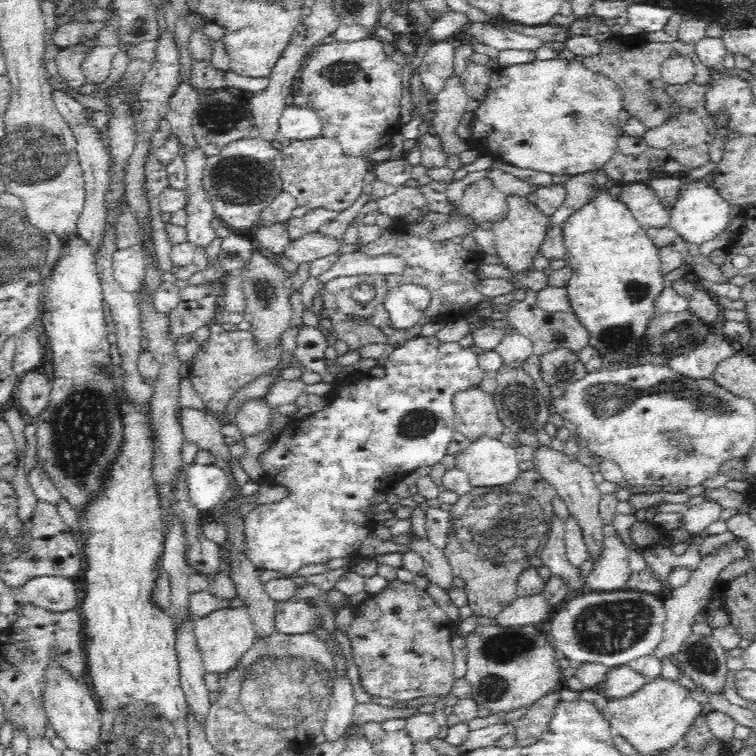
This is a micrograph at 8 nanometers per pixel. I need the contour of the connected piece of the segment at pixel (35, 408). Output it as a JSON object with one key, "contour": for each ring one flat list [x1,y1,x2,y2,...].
{"contour":[[39,370,27,372,18,378,14,404,24,408,31,418,36,418,46,408,51,388,50,380]]}

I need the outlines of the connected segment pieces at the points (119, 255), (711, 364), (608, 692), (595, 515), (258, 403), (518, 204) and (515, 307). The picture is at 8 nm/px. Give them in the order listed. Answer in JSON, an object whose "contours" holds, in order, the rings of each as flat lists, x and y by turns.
{"contours":[[[135,244,112,254,112,274,116,282,128,292,134,293,145,279,145,253,142,245]],[[714,333,708,334,704,344,673,356,666,366,674,371,674,375,688,377,692,381,712,379,720,362,736,354,731,343,730,340]],[[627,665,610,669,606,680,596,687,596,691,607,696,607,700,621,699,630,696,646,684,646,680]],[[539,443,538,449,534,451,532,461,535,469,544,477,544,480,549,482,556,489,561,499,565,501,569,514,579,520,578,525,582,530,590,560,596,566,600,562,600,556,602,556,602,550,604,550,603,528,605,525,602,523,598,508,602,496,597,483,593,479,592,471,582,463,566,457,564,453,554,450,552,446,546,447]],[[246,398,234,416,240,432,246,436,260,435,267,430,270,418,269,402,260,398]],[[508,197,508,212,504,220,493,222,491,231,495,236,495,247,498,257,505,268,514,274,530,274,535,270,532,260,538,254,549,229,549,216,544,215,535,204,526,198]],[[526,288,526,297,522,301,511,303,505,317,519,334,528,337,533,343,533,353,541,357,553,350,570,349,572,352,588,347,589,335,584,325,578,323,573,312,548,312,536,304,536,292]]]}

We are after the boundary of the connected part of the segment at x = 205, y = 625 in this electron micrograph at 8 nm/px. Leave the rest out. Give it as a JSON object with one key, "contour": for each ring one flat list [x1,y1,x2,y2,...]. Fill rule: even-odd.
{"contour":[[244,607,222,608,208,614,206,618,194,620,194,634,196,646,201,654,201,660,206,673,222,675,236,668,236,664,246,654,246,651,255,643,254,623]]}

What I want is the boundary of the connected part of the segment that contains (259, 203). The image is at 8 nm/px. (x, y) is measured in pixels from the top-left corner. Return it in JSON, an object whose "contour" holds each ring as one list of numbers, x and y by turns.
{"contour":[[258,138,240,139,207,158,203,172,203,186,213,203,214,216,232,230,248,230,260,222,261,210,283,192,280,178,282,153,272,143]]}

